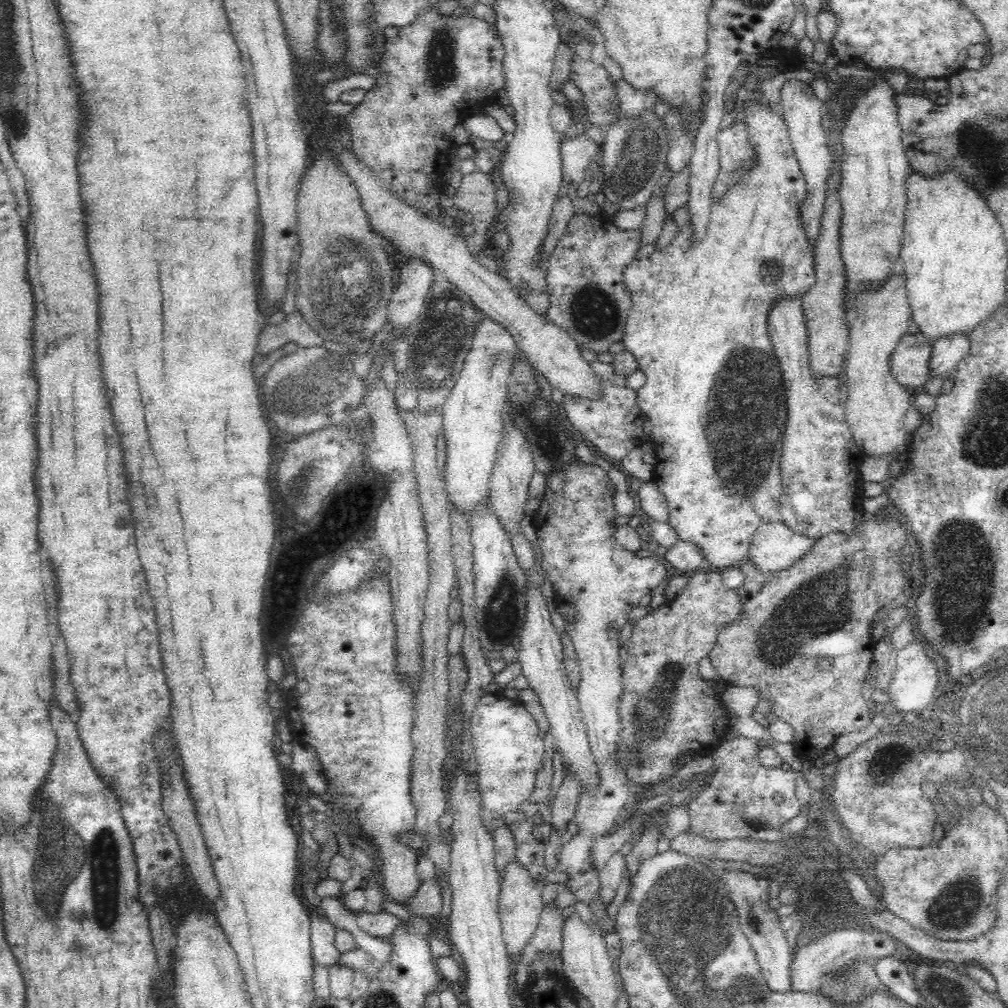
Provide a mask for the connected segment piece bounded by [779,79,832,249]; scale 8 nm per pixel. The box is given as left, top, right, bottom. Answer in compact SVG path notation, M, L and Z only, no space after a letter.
M792 79L781 88L780 107L786 123L788 134L806 185L806 198L799 206L804 232L810 247L815 249L816 240L820 236L820 218L824 214L827 182L832 172L832 151L828 147L828 132L822 129L820 121L823 116L823 102L816 97L809 81Z

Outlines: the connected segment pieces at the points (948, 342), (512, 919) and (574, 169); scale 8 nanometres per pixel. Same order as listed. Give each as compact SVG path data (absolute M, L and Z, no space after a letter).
M956 332L934 340L931 345L929 376L940 377L951 374L960 360L969 354L971 336L967 332Z
M512 860L504 868L504 874L499 876L499 881L498 910L500 911L505 948L508 957L521 958L527 945L534 937L540 920L540 912L544 908L541 897L542 888L536 885L537 881L530 876L528 870L515 860Z
M572 130L570 137L561 142L560 152L563 166L563 191L560 195L575 197L585 180L584 170L588 168L590 159L597 156L597 145L590 137L586 138L582 133L575 134Z

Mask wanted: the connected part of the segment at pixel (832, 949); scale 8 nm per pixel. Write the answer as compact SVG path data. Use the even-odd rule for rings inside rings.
M844 928L843 930L832 930L824 933L824 936L812 940L810 944L799 948L798 953L793 956L790 970L790 986L792 991L806 992L818 990L819 986L830 976L850 962L864 957L864 959L882 959L903 953L902 945L888 933L873 930L872 928Z

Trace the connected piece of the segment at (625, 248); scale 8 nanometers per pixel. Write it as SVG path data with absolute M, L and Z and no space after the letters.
M604 211L598 217L574 214L554 253L546 258L550 306L545 316L563 328L580 347L606 353L611 344L621 340L633 305L623 272L641 248L640 241L641 229L620 230L614 226L612 215Z

